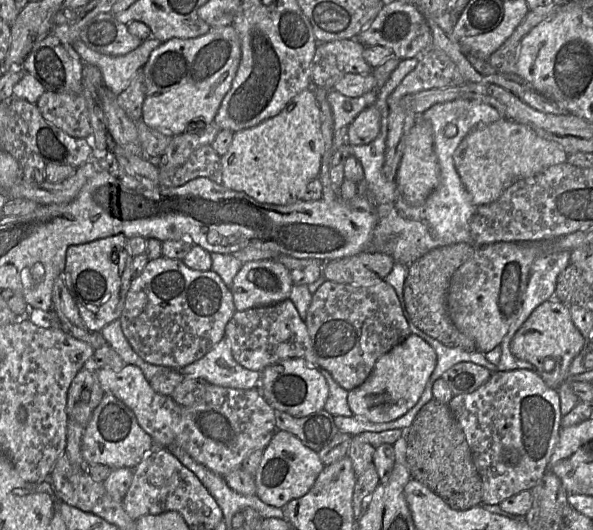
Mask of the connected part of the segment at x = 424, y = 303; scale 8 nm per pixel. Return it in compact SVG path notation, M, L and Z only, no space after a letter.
M457 243L432 249L408 266L403 295L413 324L425 334L448 347L459 347L468 352L477 350L473 339L461 332L448 313L446 296L453 273L473 254L474 246Z

